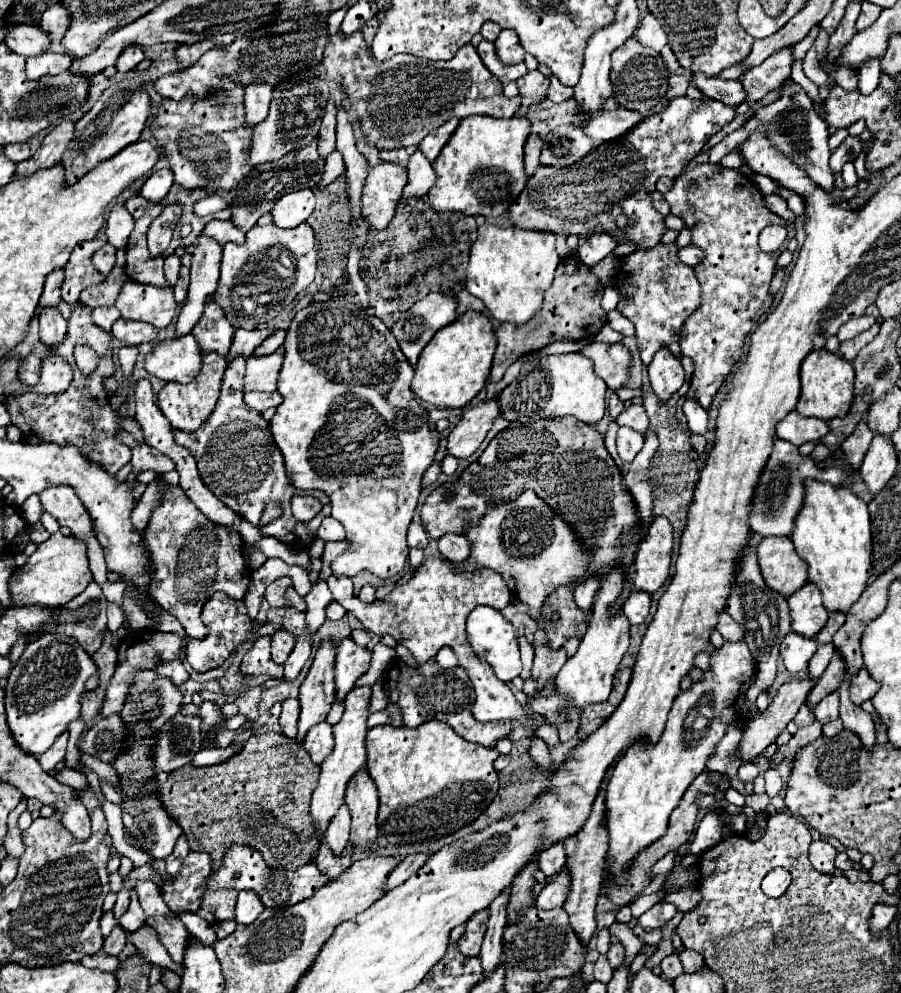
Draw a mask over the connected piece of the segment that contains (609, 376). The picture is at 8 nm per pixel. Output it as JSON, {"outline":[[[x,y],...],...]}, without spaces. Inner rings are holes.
{"outline":[[[599,344],[591,352],[591,360],[599,368],[609,368],[605,372],[599,372],[599,378],[605,380],[605,384],[617,392],[627,380],[629,380],[629,368],[631,368],[631,354],[623,344]]]}

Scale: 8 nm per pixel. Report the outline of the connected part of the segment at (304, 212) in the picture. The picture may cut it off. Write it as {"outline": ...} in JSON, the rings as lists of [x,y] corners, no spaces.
{"outline":[[[299,190],[299,192],[289,192],[281,196],[281,200],[275,202],[271,216],[273,224],[277,228],[295,228],[311,216],[315,208],[315,196],[311,190]]]}

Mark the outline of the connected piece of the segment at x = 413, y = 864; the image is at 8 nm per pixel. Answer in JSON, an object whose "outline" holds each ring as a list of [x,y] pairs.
{"outline":[[[421,852],[421,854],[409,854],[403,858],[403,862],[397,866],[397,870],[393,870],[393,874],[389,876],[389,882],[387,882],[387,890],[395,888],[395,886],[401,886],[413,872],[417,872],[429,858],[431,854],[427,852]]]}

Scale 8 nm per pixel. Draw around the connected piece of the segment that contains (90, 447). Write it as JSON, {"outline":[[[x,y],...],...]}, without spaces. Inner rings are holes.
{"outline":[[[79,306],[71,312],[67,336],[57,346],[39,344],[59,356],[65,356],[69,364],[73,366],[73,382],[71,386],[61,394],[26,393],[18,396],[3,396],[3,402],[9,411],[11,424],[17,426],[23,432],[23,442],[59,442],[59,444],[73,444],[77,446],[85,456],[89,456],[93,462],[101,464],[109,474],[117,474],[121,466],[125,466],[131,460],[131,450],[123,442],[117,440],[117,432],[123,428],[117,420],[115,410],[109,406],[109,396],[105,392],[105,378],[113,376],[115,362],[113,362],[113,346],[111,346],[111,334],[101,330],[91,320],[91,308]],[[65,342],[75,342],[91,346],[99,354],[99,366],[91,374],[83,374],[73,360],[73,346],[67,346]]]}

